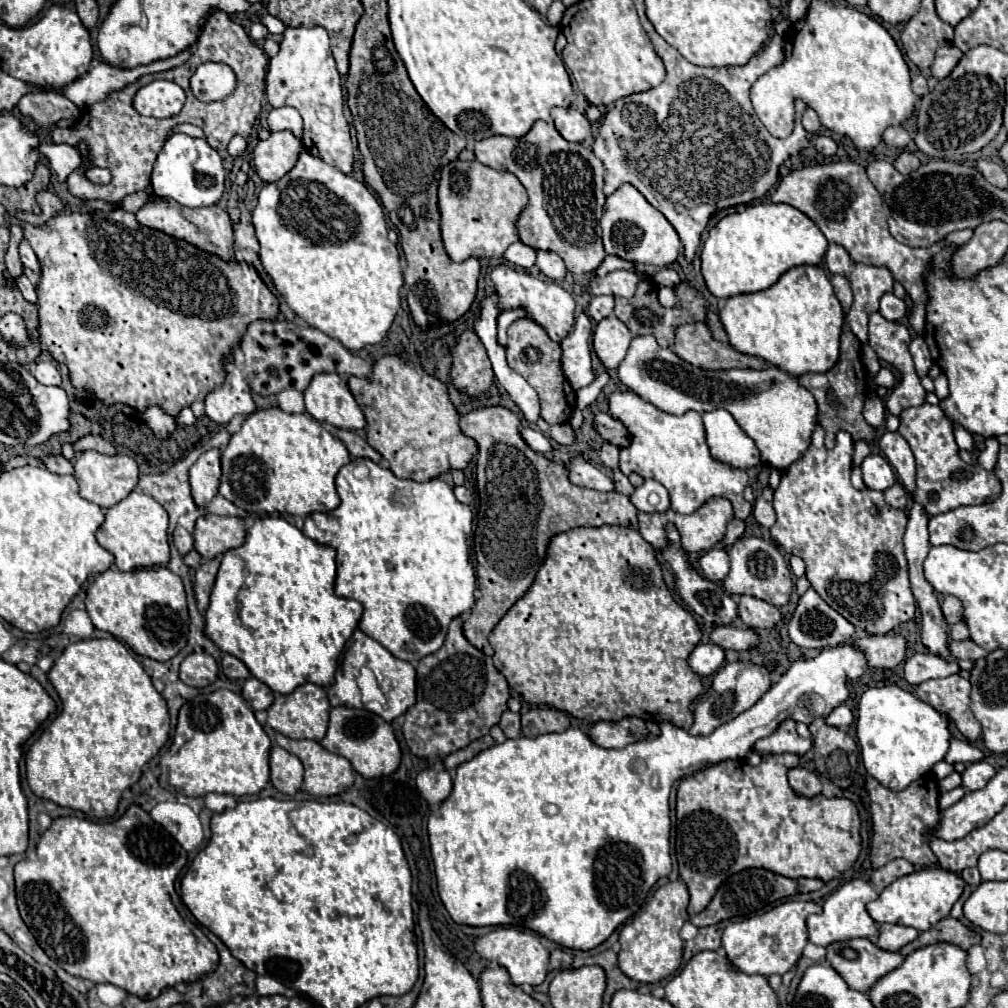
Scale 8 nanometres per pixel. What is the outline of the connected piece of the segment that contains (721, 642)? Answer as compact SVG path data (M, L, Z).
M718 626L710 632L710 642L714 642L720 648L748 650L750 646L758 644L758 636L752 630L740 630L734 626Z

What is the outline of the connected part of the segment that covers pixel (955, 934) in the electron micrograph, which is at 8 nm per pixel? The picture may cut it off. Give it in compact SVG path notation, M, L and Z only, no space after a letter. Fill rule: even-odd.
M944 918L942 922L938 922L930 930L922 932L914 942L906 944L900 950L900 954L908 956L910 952L914 952L918 948L928 946L928 944L936 944L936 942L948 942L948 944L954 944L954 946L958 946L962 950L968 950L970 946L974 946L974 944L980 942L980 936L974 930L966 928L962 922L958 922L954 918Z

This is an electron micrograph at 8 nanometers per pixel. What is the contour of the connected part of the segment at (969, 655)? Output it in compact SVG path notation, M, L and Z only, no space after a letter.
M964 640L964 642L950 642L950 650L954 654L954 658L958 660L972 660L976 662L978 658L984 658L988 652L982 650L978 644L974 644L972 640Z

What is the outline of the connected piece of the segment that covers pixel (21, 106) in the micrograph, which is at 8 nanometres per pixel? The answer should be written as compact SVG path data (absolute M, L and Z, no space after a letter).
M42 92L42 94L26 94L18 102L18 112L32 118L32 122L48 130L62 118L74 118L78 110L74 104L58 92Z

